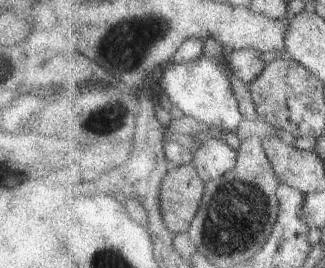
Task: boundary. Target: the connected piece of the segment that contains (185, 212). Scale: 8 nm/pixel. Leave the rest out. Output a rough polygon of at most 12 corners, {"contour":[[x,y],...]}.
{"contour":[[193,164],[167,172],[160,201],[166,227],[186,233],[206,183]]}

